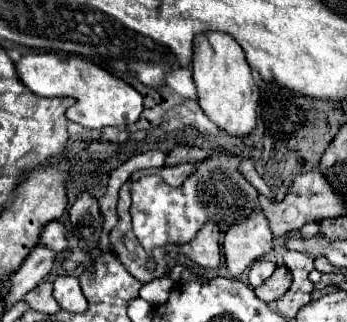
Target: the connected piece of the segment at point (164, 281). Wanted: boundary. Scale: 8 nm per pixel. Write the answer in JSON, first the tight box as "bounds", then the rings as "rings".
{"bounds":[141,276,175,306],"rings":[[[165,276],[165,278],[155,278],[151,282],[147,282],[143,288],[141,288],[141,298],[145,302],[149,302],[151,306],[159,306],[163,302],[167,302],[167,296],[171,292],[171,288],[175,286],[175,282]]]}

